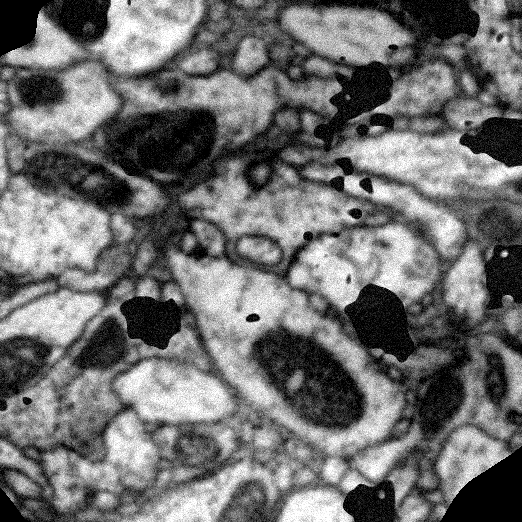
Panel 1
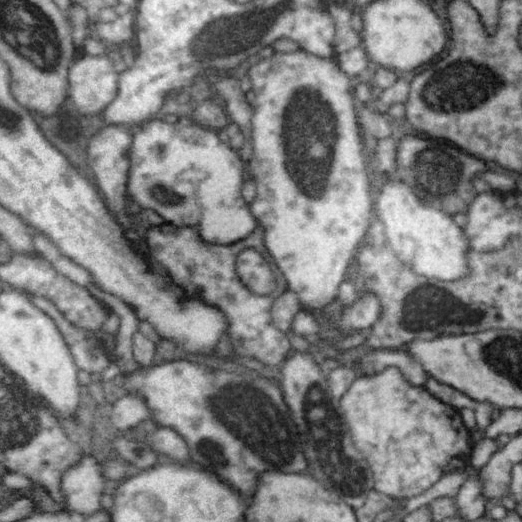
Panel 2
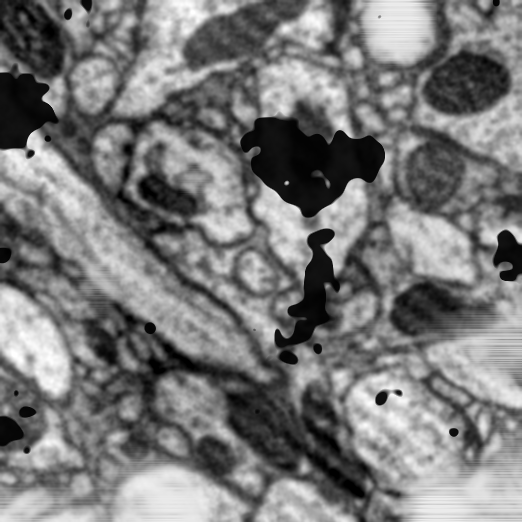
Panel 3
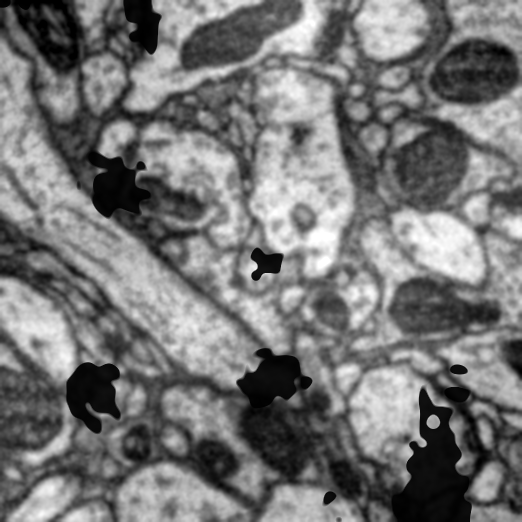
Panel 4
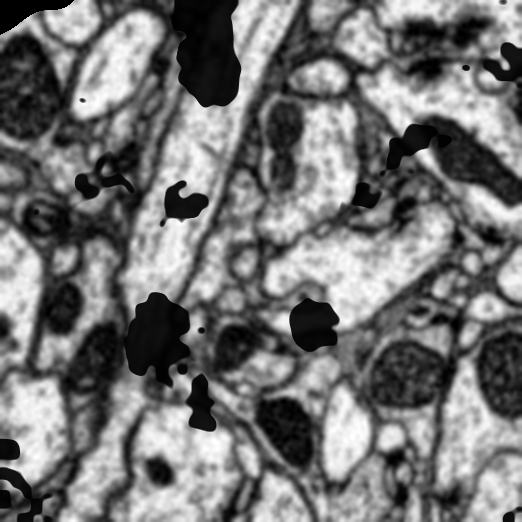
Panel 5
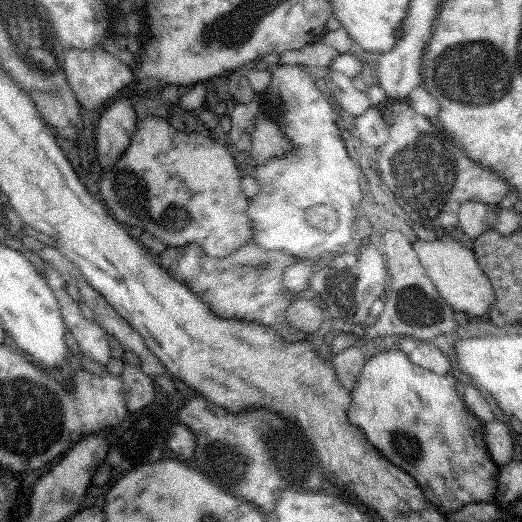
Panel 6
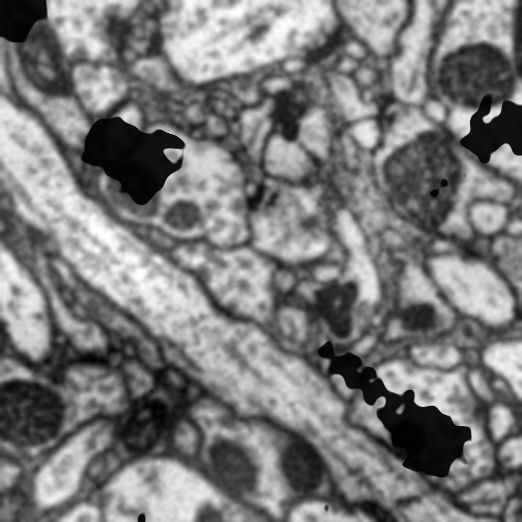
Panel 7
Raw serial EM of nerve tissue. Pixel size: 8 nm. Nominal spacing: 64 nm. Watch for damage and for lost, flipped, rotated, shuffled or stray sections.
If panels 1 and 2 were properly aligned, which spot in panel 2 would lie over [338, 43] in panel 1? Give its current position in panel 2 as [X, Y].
[55, 365]

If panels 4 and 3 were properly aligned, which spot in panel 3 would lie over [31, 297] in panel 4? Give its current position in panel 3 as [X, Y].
[23, 300]

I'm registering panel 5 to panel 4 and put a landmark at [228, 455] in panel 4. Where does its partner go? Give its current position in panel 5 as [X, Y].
[71, 313]

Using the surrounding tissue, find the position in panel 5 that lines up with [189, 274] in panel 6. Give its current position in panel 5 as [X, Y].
[235, 204]

